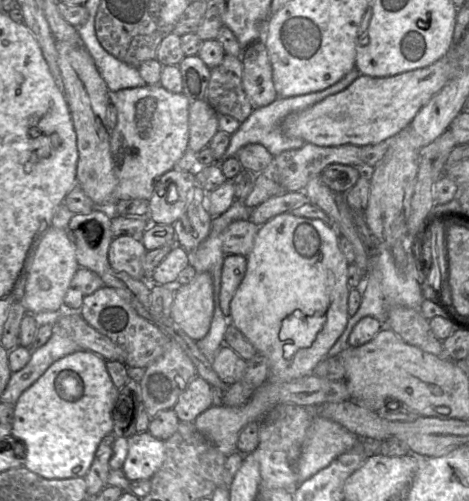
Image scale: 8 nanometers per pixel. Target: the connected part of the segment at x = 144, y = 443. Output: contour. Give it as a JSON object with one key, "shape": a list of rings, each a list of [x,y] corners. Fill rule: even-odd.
{"shape":[[[148,431],[136,433],[128,439],[128,453],[122,471],[130,482],[149,480],[165,460],[165,441],[153,437]]]}

